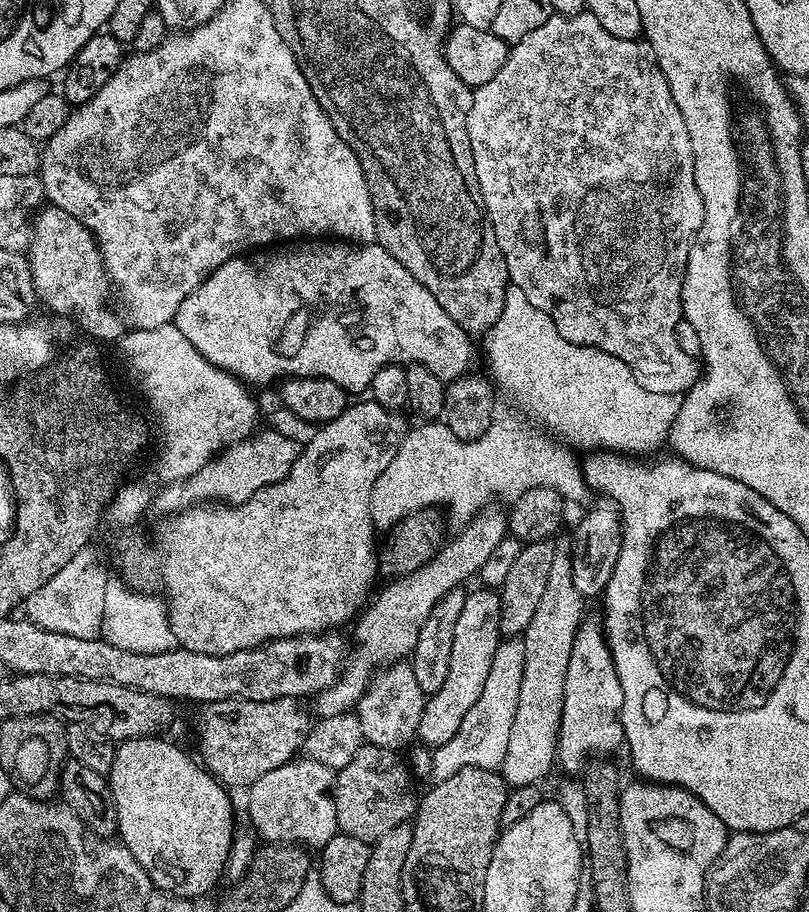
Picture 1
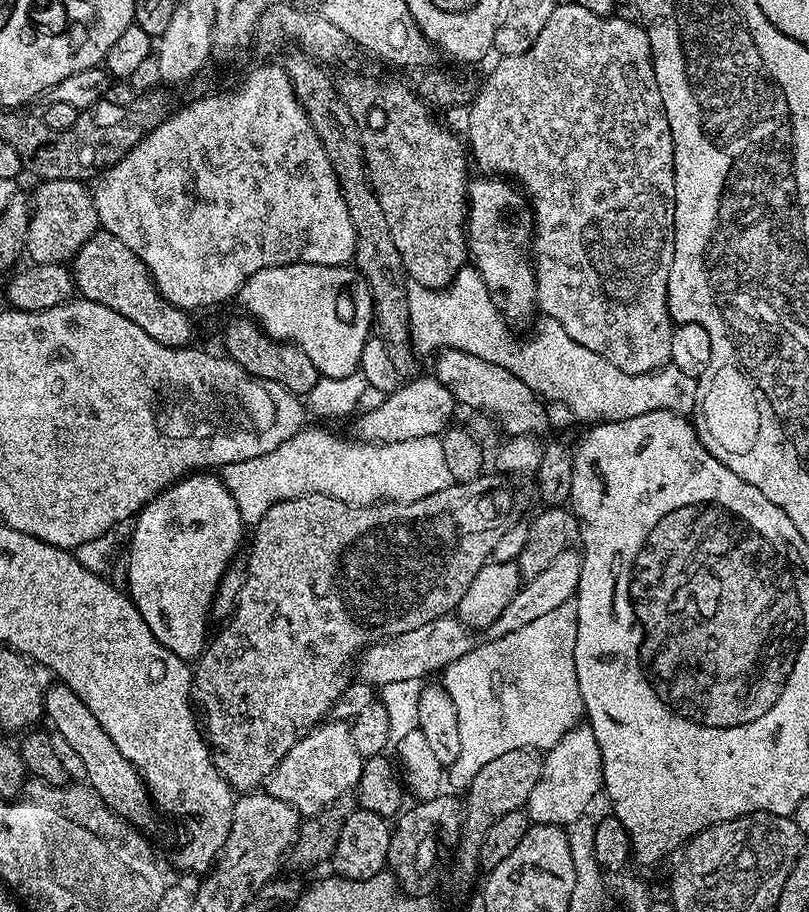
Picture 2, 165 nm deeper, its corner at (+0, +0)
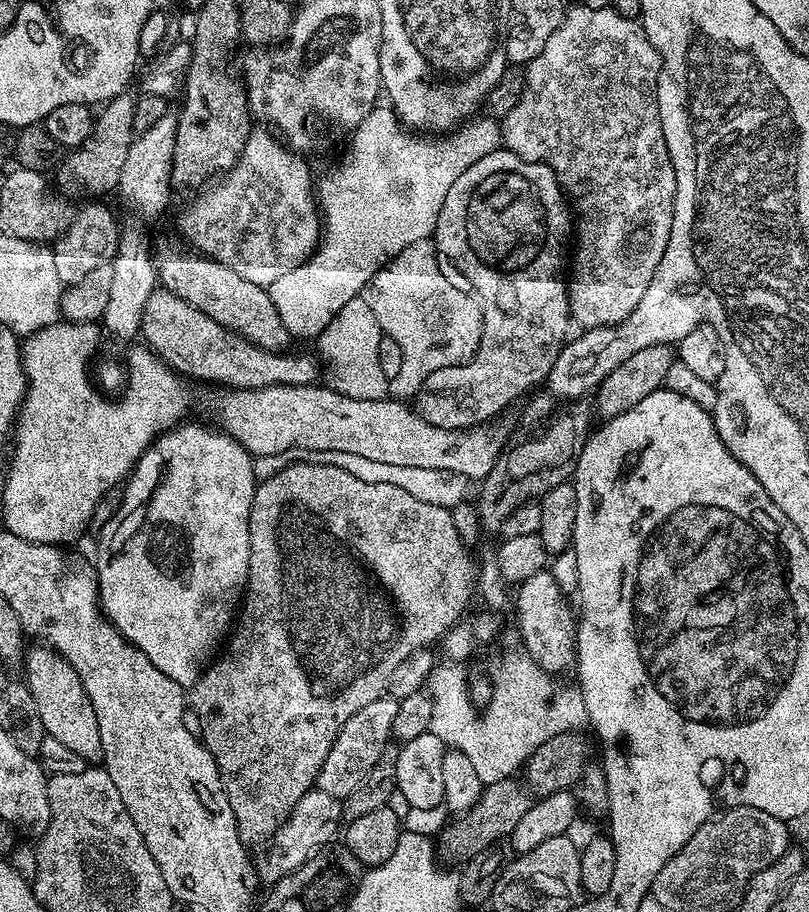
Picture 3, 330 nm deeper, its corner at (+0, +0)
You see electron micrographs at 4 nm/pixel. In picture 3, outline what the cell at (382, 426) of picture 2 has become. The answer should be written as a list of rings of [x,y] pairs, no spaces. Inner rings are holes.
[[[507,150],[491,152],[486,154],[486,158],[478,158],[478,162],[474,162],[474,166],[470,166],[470,170],[466,170],[458,177],[458,182],[454,182],[454,186],[450,186],[450,190],[446,194],[446,202],[442,202],[442,214],[438,214],[438,222],[434,233],[434,243],[438,249],[439,255],[445,261],[448,260],[473,284],[475,295],[478,297],[484,309],[484,329],[482,330],[482,338],[475,356],[464,364],[458,366],[446,366],[442,370],[434,370],[434,374],[430,374],[426,378],[426,382],[419,389],[420,393],[416,396],[414,407],[422,418],[426,418],[426,422],[430,422],[434,426],[442,426],[443,428],[474,428],[483,426],[489,422],[495,421],[499,412],[504,412],[519,396],[527,397],[535,384],[543,385],[550,370],[554,366],[554,358],[558,358],[560,349],[566,343],[566,337],[569,335],[568,324],[570,325],[570,313],[568,311],[568,280],[566,279],[566,264],[564,268],[564,259],[570,256],[570,237],[574,232],[574,220],[570,215],[570,204],[564,195],[563,188],[560,187],[558,178],[554,174],[554,170],[550,170],[550,166],[539,164],[538,162],[530,162],[523,160],[518,154]]]

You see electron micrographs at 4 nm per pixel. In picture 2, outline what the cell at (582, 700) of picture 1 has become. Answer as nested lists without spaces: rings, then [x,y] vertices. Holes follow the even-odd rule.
[[[587,726],[572,728],[560,741],[547,749],[542,756],[544,765],[538,782],[534,782],[526,805],[529,821],[542,825],[567,827],[580,820],[590,809],[592,800],[601,793],[604,782],[602,774],[602,750],[598,750],[598,738]]]

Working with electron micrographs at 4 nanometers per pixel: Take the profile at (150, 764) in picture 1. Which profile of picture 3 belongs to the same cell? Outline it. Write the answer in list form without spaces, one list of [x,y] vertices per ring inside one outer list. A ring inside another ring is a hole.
[[[32,647],[27,649],[22,676],[30,694],[34,694],[34,703],[38,706],[45,733],[50,738],[58,739],[67,749],[74,750],[78,757],[87,762],[99,761],[102,757],[102,734],[98,730],[94,706],[90,706],[90,698],[78,678],[78,670],[74,670],[74,666],[70,666],[70,662],[66,662],[66,658],[53,648]]]

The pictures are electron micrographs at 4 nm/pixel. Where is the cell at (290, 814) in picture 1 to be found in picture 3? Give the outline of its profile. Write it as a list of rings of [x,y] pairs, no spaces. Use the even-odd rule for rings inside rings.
[[[381,698],[370,702],[370,706],[362,706],[346,726],[334,738],[334,746],[330,746],[330,754],[326,754],[326,762],[322,762],[320,779],[318,781],[319,791],[330,794],[337,798],[349,796],[370,774],[370,770],[379,762],[380,757],[384,755],[384,749],[389,747],[390,737],[392,736],[392,727],[394,726],[394,714],[398,714],[398,703],[391,698]]]

